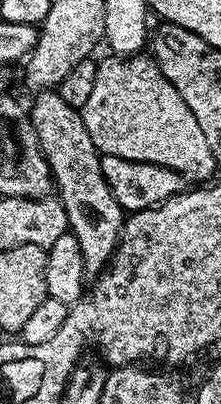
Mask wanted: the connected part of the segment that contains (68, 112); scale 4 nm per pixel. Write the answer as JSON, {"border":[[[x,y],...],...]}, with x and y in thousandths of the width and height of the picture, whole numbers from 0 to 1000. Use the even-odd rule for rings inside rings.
{"border":[[[199,220],[154,245],[158,257],[131,265],[140,307],[167,329],[186,379],[231,421],[231,448],[258,490],[303,530],[317,589],[339,592],[367,616],[380,673],[398,683],[443,686],[480,671],[520,611],[538,604],[566,540],[557,510],[493,468],[457,418],[457,379],[421,359],[403,319],[385,319],[362,267],[294,260],[249,220]]]}

